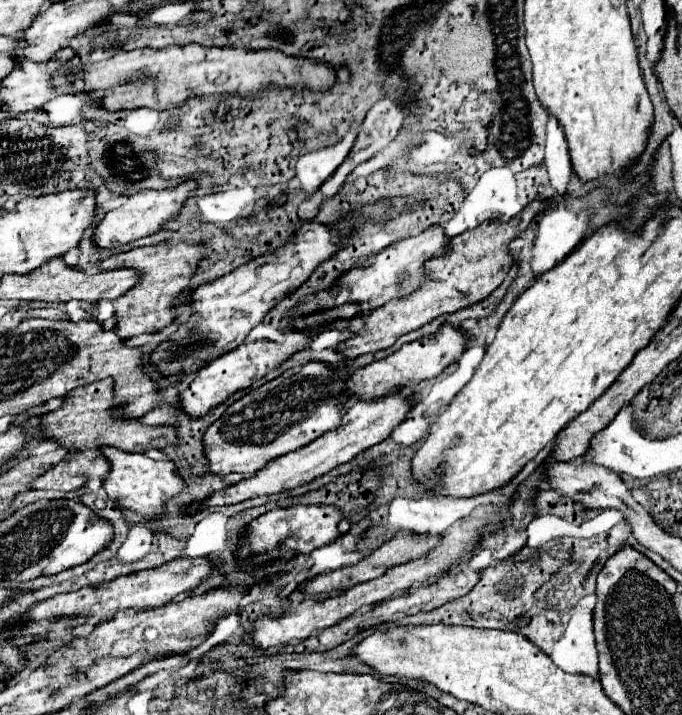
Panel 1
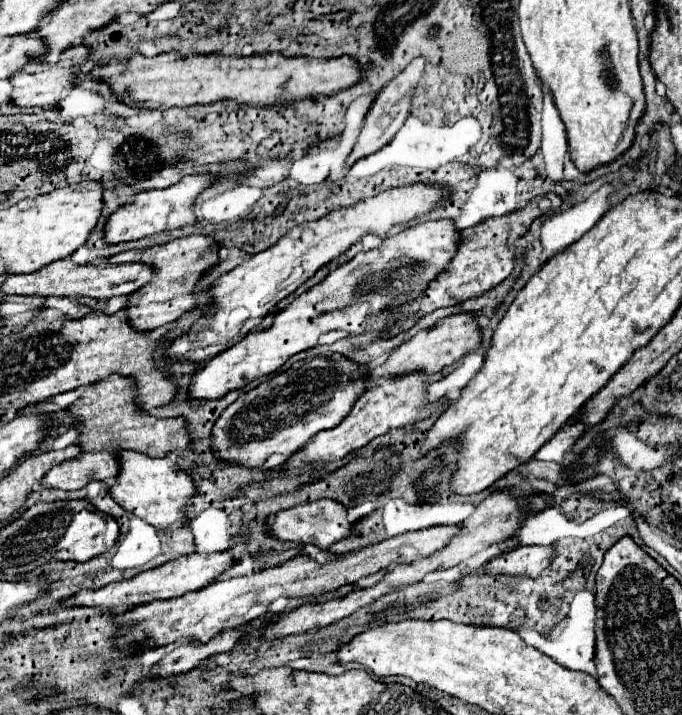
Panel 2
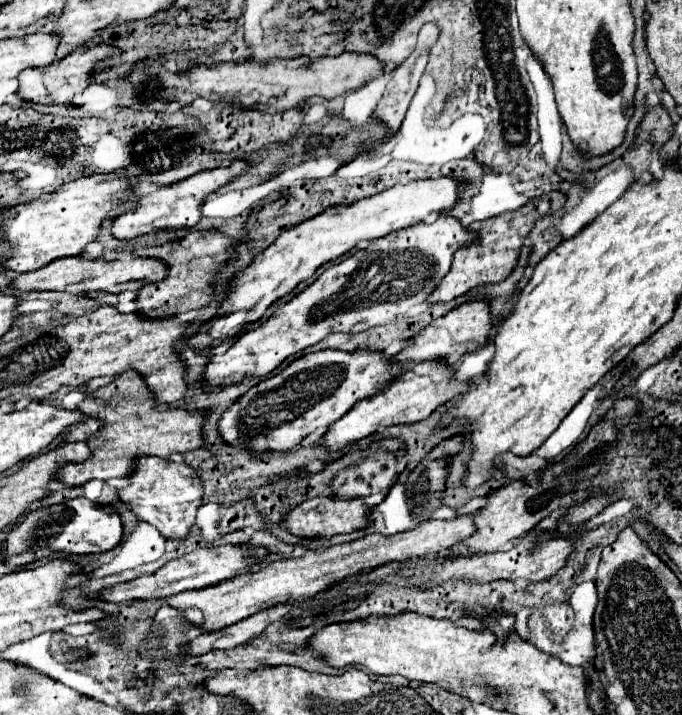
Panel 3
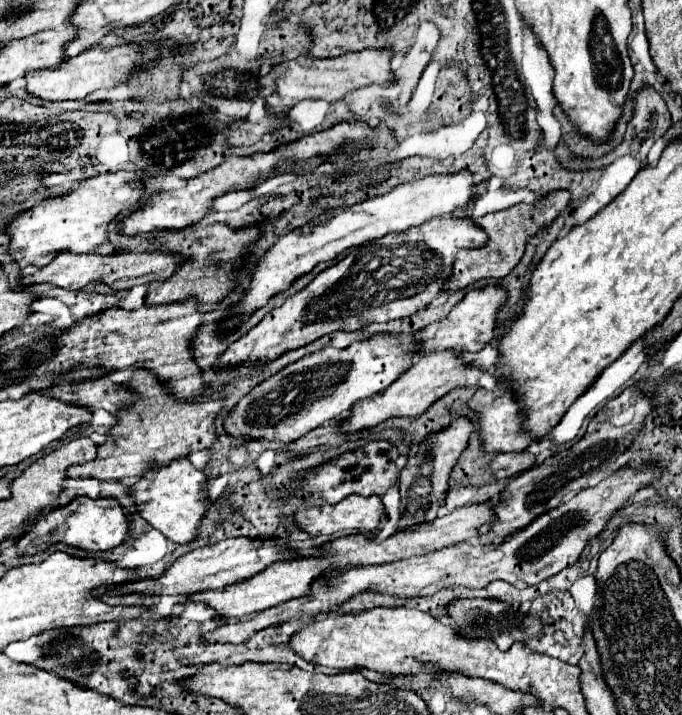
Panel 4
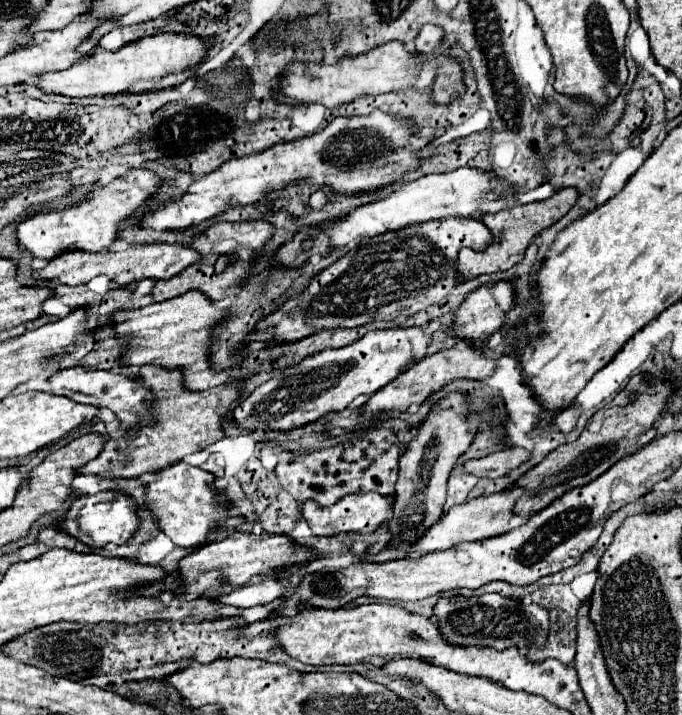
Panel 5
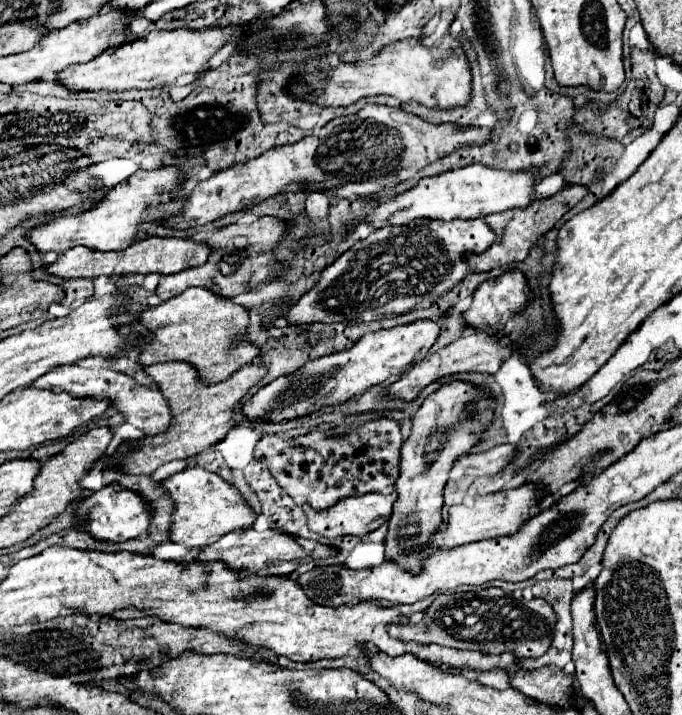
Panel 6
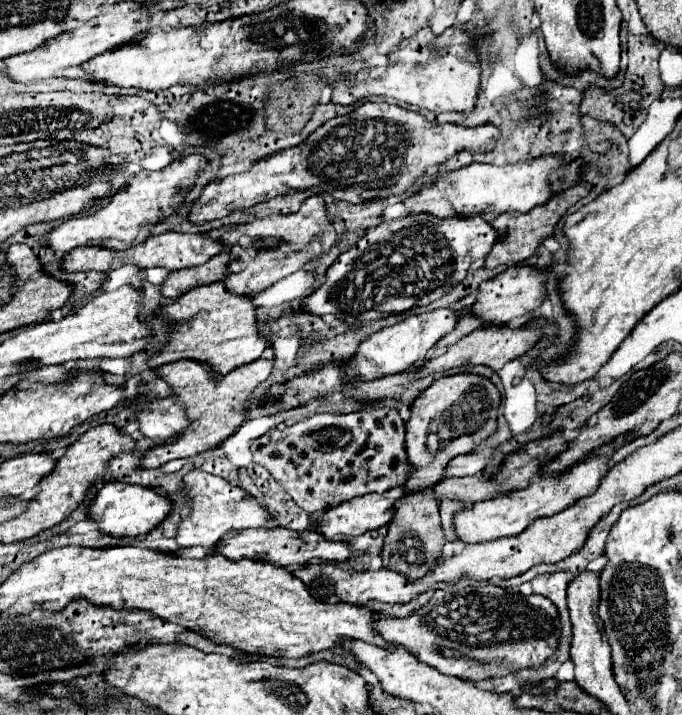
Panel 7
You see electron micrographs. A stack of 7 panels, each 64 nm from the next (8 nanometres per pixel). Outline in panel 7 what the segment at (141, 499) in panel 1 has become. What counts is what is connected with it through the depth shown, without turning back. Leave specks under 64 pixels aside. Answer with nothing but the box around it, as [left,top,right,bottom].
[176,470,276,554]

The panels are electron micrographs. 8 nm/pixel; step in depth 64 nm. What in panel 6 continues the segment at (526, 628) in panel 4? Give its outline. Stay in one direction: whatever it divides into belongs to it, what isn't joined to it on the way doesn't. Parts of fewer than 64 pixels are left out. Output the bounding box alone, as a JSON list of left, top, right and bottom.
[388,588,556,662]

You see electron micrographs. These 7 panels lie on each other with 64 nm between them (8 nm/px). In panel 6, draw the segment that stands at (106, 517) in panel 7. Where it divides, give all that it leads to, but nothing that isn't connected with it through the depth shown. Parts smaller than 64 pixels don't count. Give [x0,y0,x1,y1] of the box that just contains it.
[76,484,154,542]

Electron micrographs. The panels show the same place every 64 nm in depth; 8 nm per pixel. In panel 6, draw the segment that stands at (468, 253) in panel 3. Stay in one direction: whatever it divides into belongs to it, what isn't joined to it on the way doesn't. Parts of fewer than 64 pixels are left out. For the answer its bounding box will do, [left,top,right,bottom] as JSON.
[468,186,586,272]

